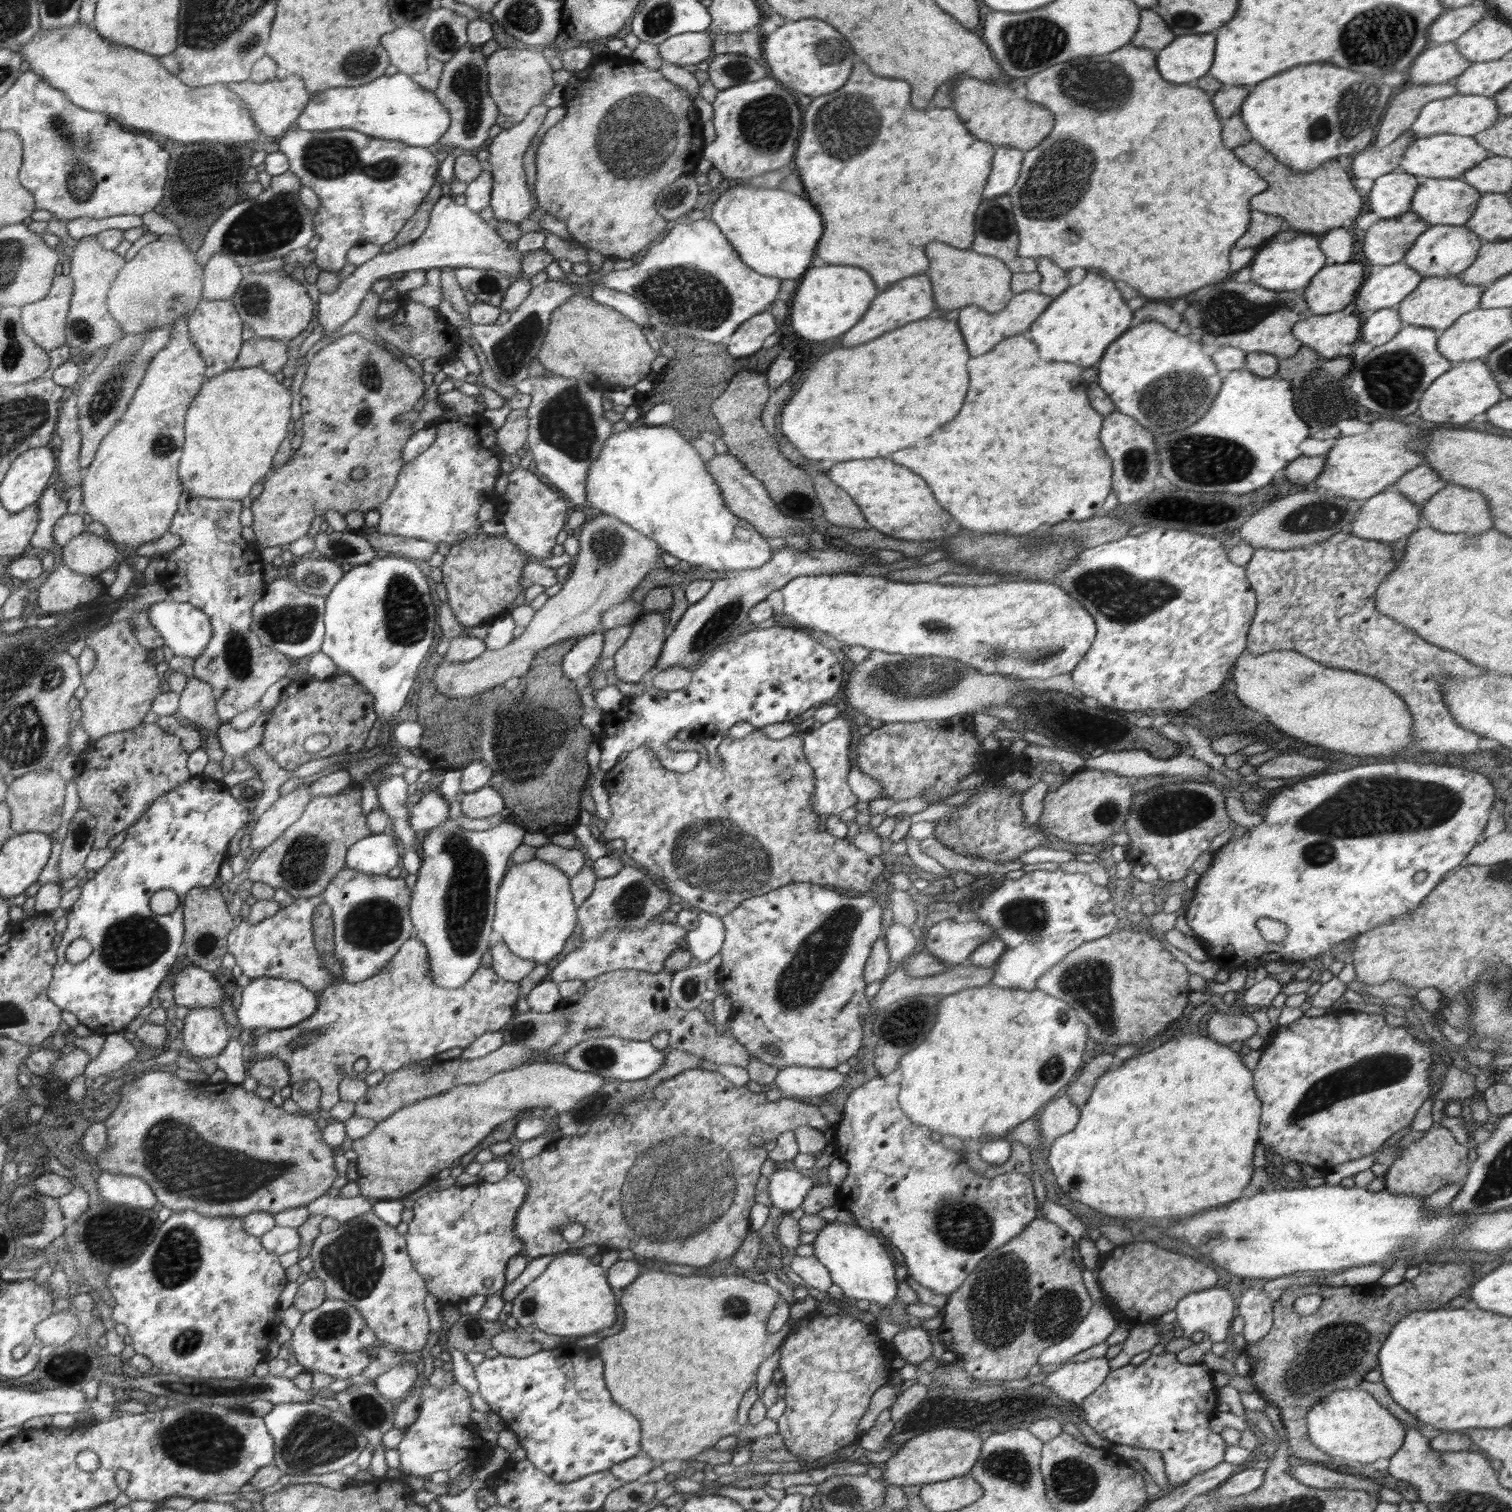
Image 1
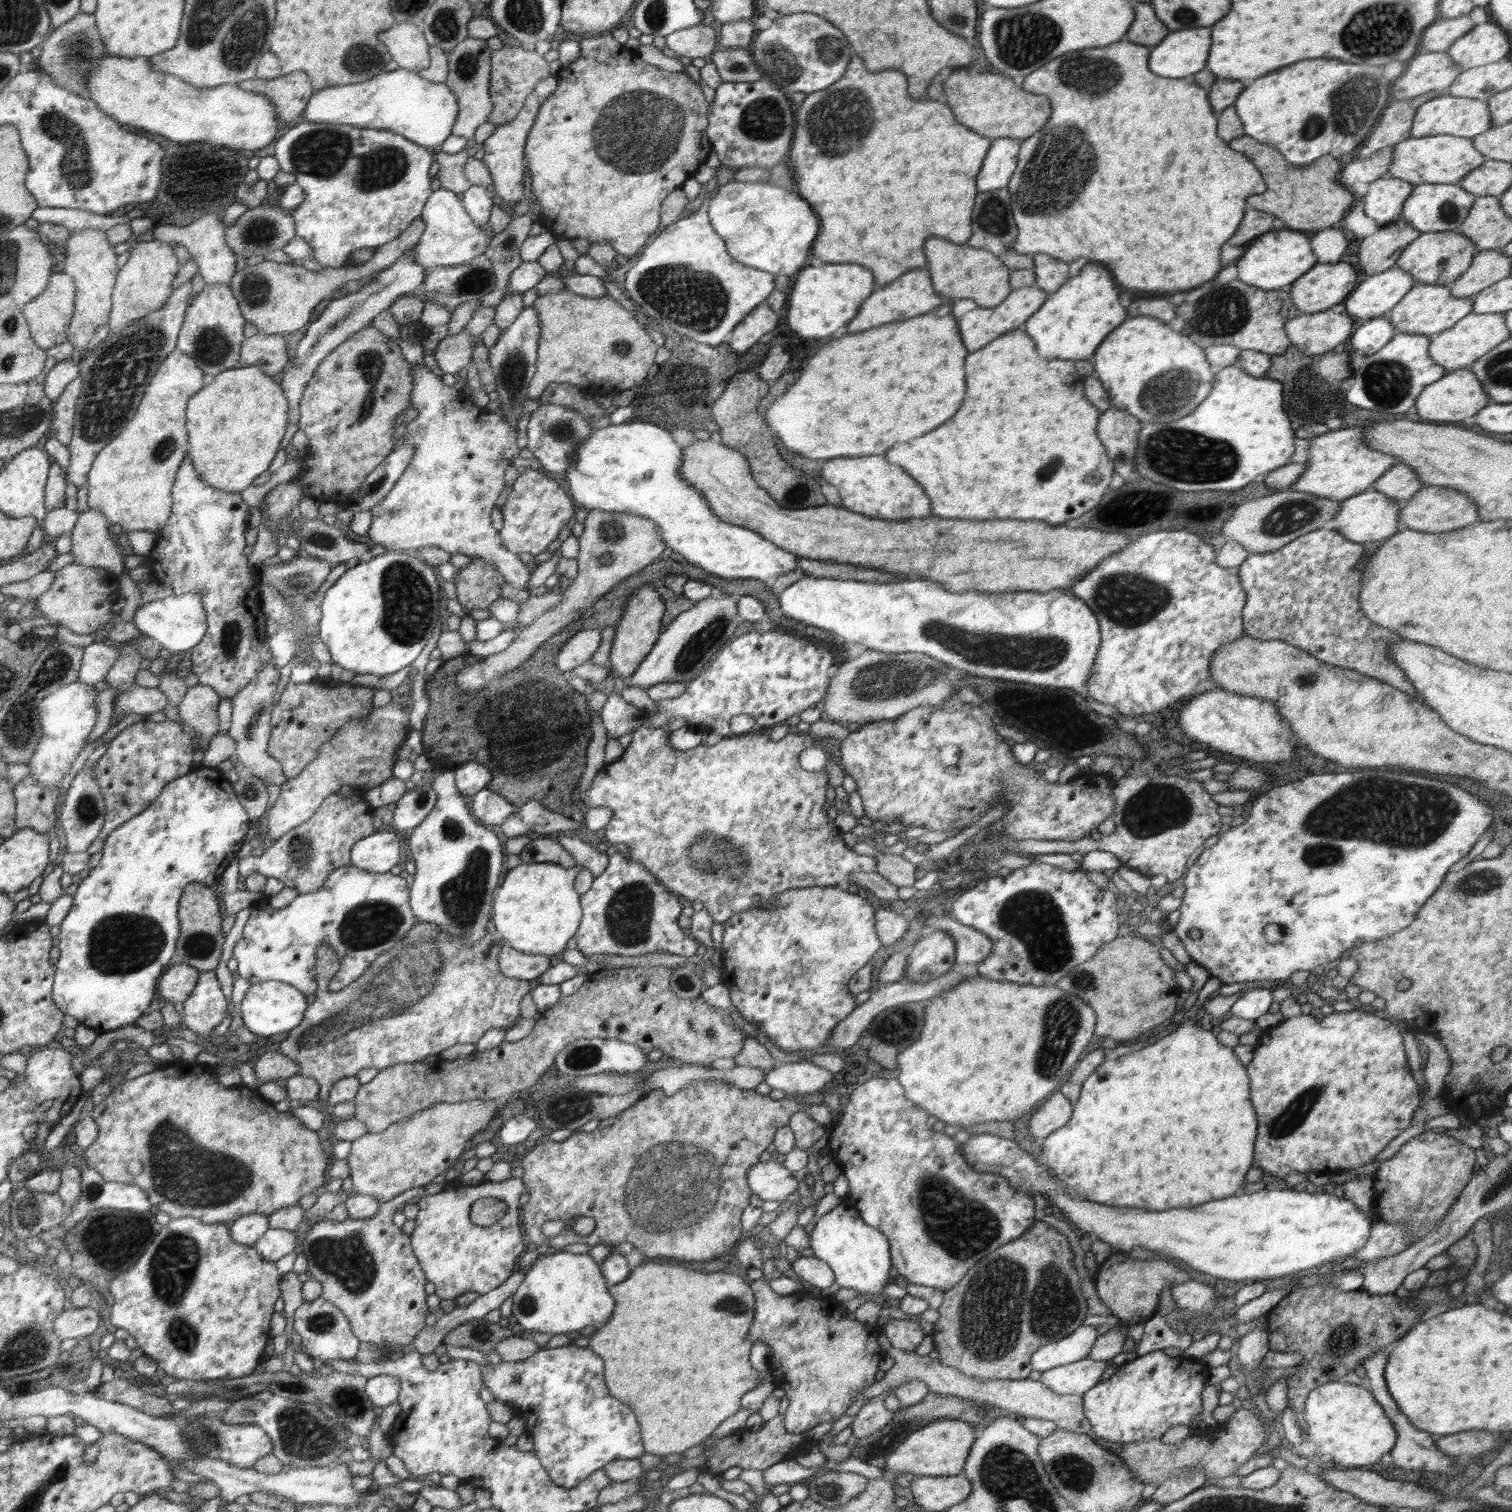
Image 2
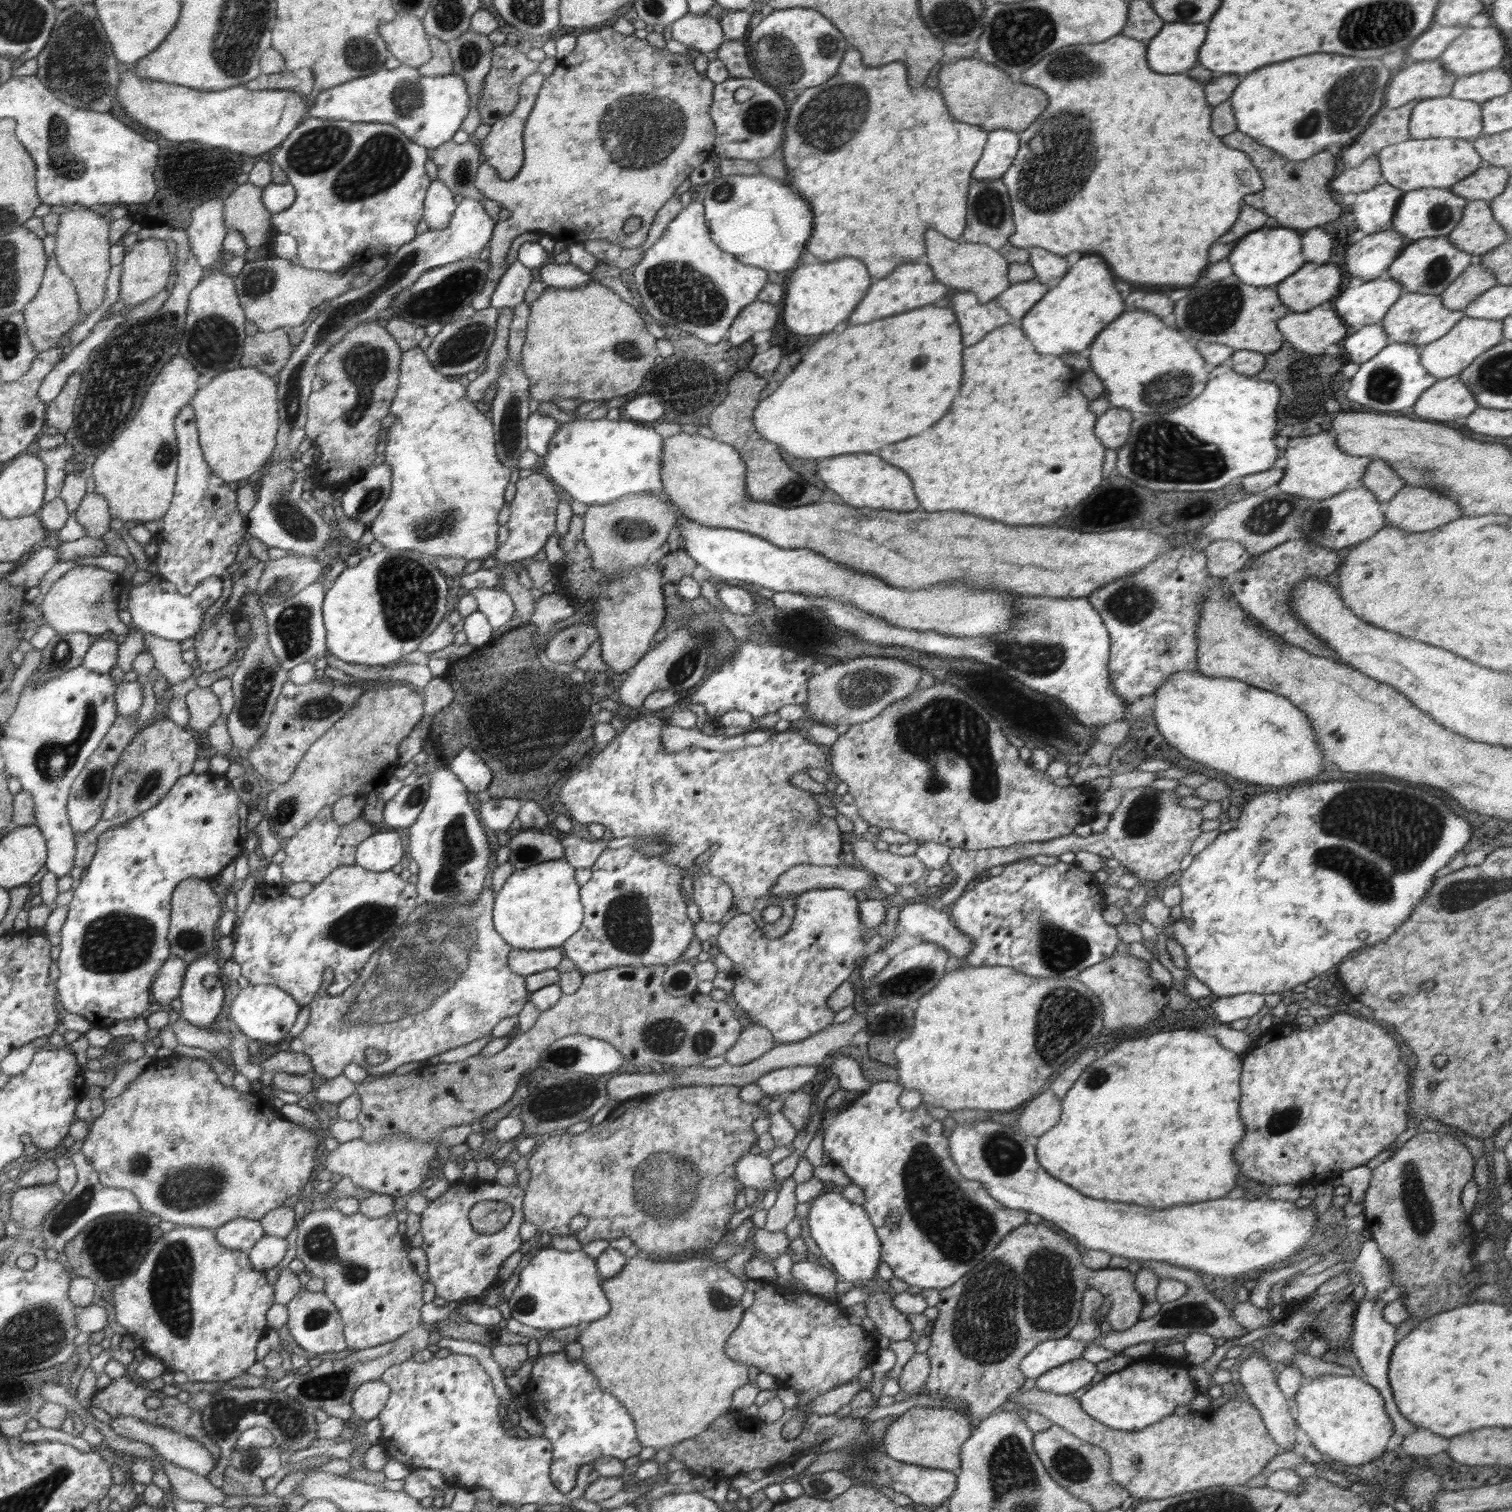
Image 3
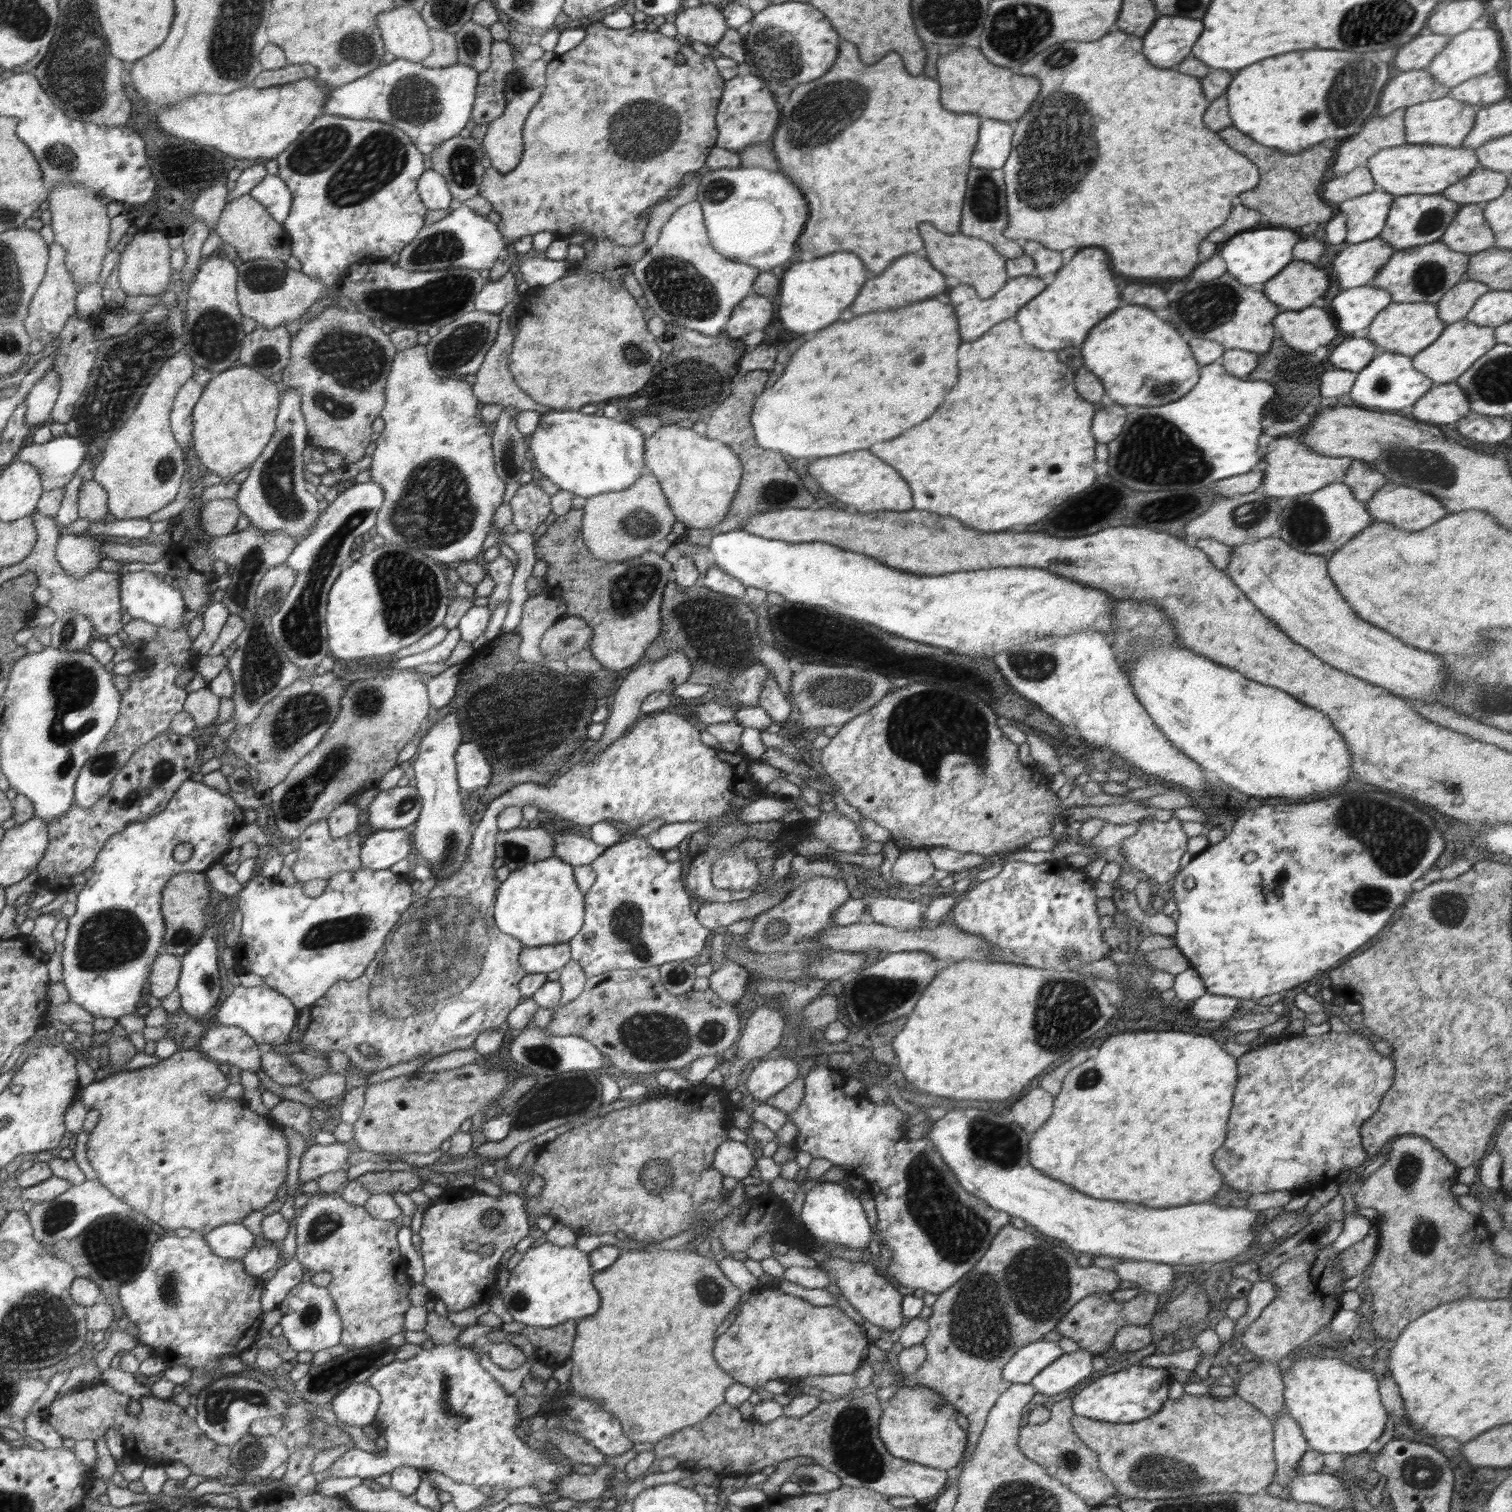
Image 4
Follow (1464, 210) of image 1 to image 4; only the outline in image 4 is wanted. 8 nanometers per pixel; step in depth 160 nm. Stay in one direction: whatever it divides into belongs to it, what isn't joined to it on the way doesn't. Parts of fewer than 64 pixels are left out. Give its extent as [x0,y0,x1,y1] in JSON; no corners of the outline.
[1379,193,1460,251]

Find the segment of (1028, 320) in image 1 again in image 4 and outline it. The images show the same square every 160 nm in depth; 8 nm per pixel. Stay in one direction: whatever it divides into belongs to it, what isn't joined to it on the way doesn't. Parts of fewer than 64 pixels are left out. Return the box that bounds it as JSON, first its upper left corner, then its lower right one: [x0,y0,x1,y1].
[950,274,1054,342]

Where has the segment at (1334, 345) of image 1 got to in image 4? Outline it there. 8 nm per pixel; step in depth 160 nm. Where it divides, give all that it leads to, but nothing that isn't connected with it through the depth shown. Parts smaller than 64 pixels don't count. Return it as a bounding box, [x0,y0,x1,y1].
[1272,304,1339,352]

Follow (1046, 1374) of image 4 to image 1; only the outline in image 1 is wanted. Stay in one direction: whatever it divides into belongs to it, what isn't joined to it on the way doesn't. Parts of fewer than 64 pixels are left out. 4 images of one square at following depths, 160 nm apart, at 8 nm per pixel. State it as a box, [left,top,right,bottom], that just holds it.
[1043,1356,1110,1404]

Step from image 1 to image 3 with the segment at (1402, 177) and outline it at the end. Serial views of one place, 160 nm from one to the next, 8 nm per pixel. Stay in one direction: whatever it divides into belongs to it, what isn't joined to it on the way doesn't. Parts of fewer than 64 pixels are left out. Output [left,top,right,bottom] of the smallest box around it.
[1349,183,1403,244]

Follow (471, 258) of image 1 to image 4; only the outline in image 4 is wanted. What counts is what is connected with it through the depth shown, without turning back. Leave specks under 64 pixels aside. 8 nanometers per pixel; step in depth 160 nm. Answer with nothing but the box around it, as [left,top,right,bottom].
[420,169,452,211]

